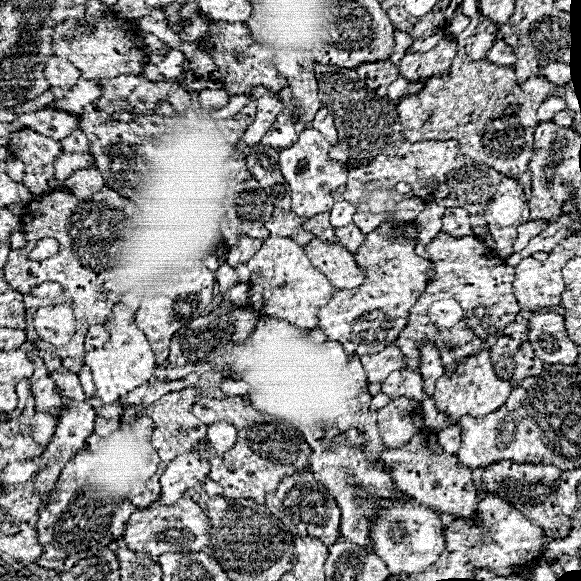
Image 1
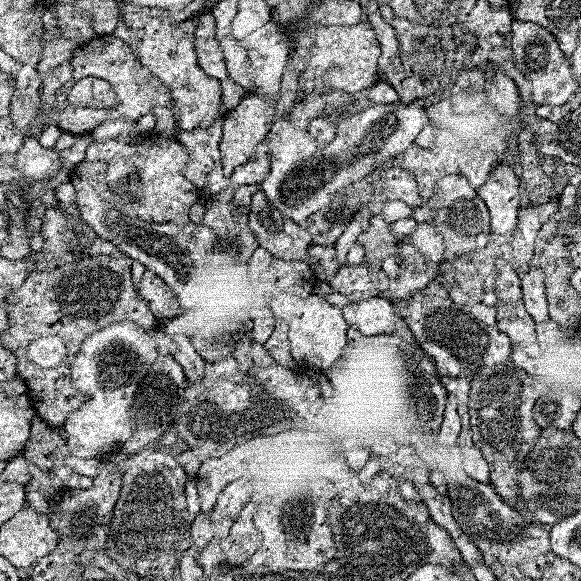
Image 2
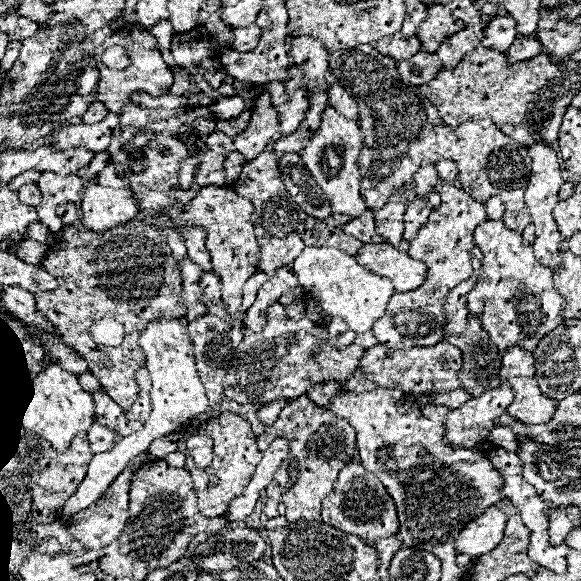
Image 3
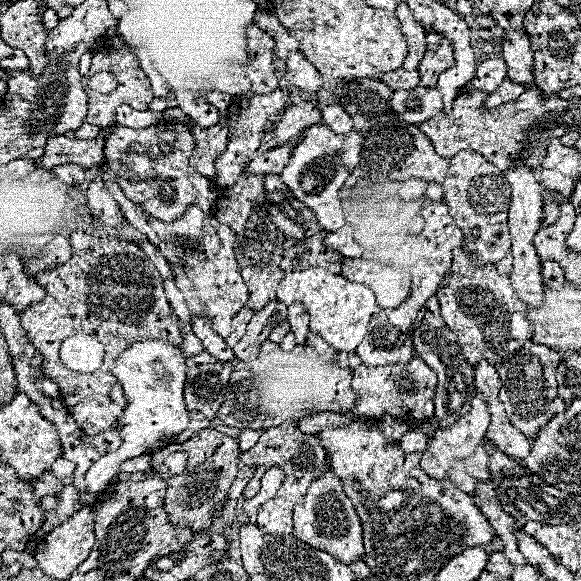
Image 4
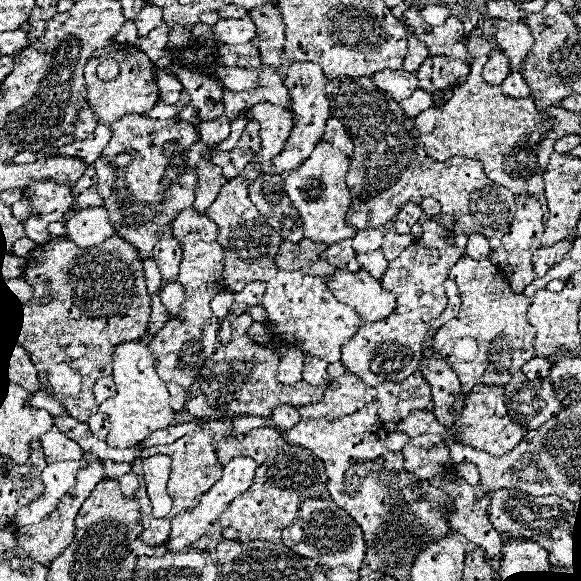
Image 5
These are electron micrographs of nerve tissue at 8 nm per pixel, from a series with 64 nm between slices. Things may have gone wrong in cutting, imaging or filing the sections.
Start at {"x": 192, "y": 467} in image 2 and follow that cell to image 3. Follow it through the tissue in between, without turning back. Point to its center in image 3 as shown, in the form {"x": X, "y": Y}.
{"x": 267, "y": 415}

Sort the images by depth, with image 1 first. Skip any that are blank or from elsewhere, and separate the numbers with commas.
1, 5, 3, 4, 2

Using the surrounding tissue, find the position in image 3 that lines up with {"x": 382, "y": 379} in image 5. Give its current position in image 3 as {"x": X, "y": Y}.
{"x": 411, "y": 347}

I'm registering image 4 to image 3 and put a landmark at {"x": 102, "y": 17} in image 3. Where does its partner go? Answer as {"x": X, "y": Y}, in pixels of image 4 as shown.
{"x": 89, "y": 42}

